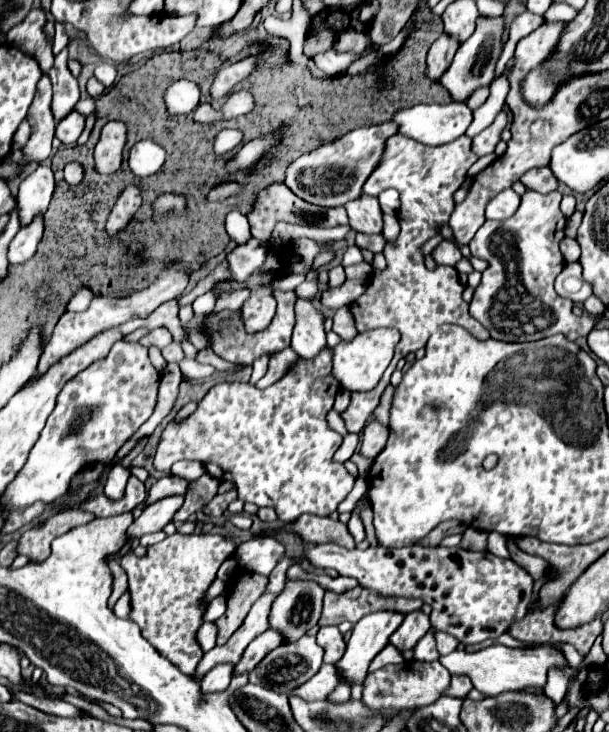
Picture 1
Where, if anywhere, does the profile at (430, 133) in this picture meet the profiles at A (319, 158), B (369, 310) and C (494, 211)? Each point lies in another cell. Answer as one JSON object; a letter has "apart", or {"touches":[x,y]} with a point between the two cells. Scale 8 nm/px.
{"A":{"touches":[396,125]},"B":{"touches":[425,143]},"C":"apart"}

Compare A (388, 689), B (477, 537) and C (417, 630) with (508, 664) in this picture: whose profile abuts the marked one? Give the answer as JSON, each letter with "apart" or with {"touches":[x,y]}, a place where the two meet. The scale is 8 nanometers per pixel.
{"A":{"touches":[445,667]},"B":"apart","C":"apart"}

